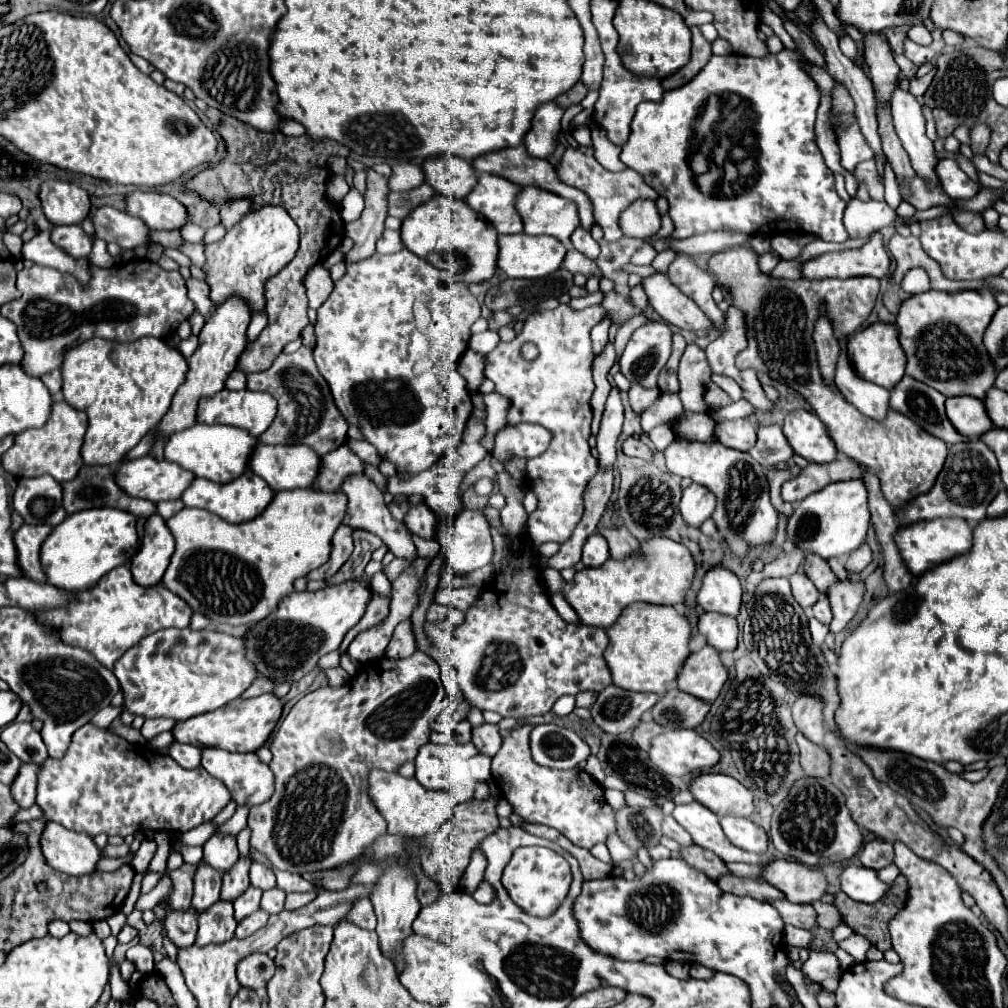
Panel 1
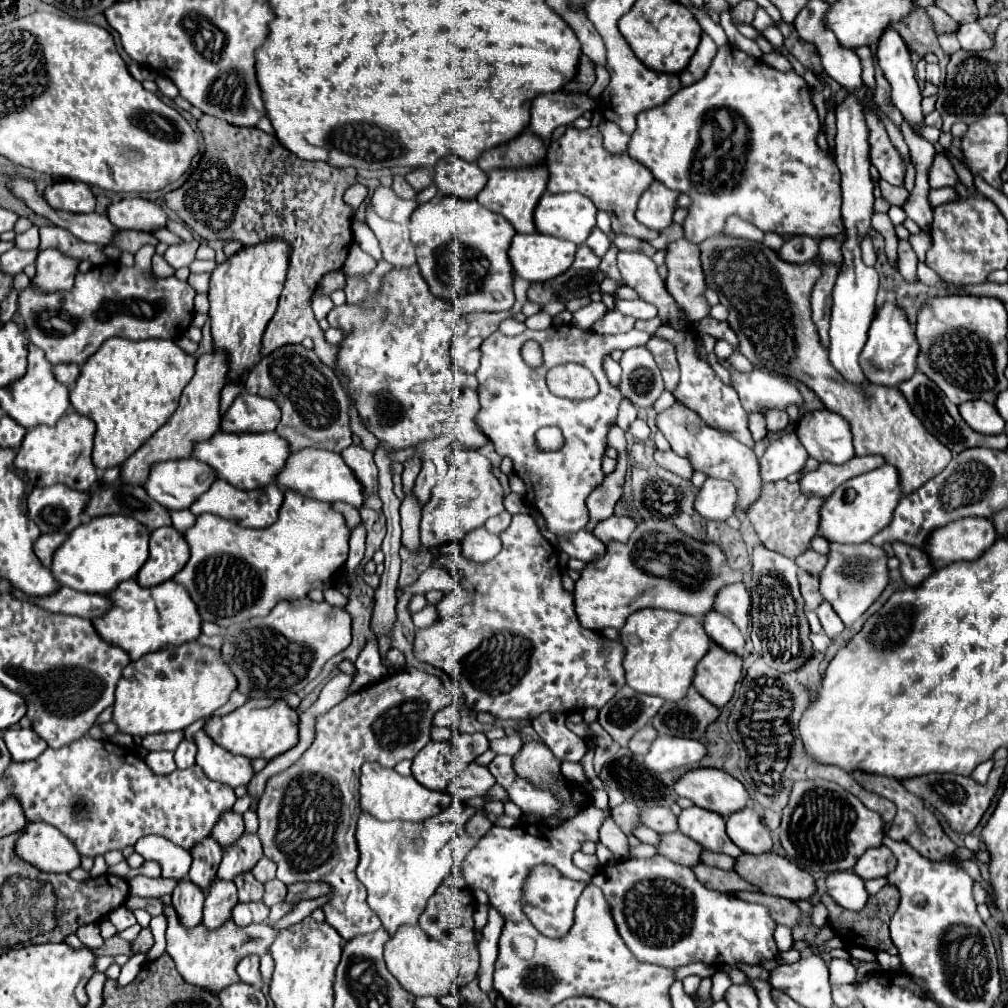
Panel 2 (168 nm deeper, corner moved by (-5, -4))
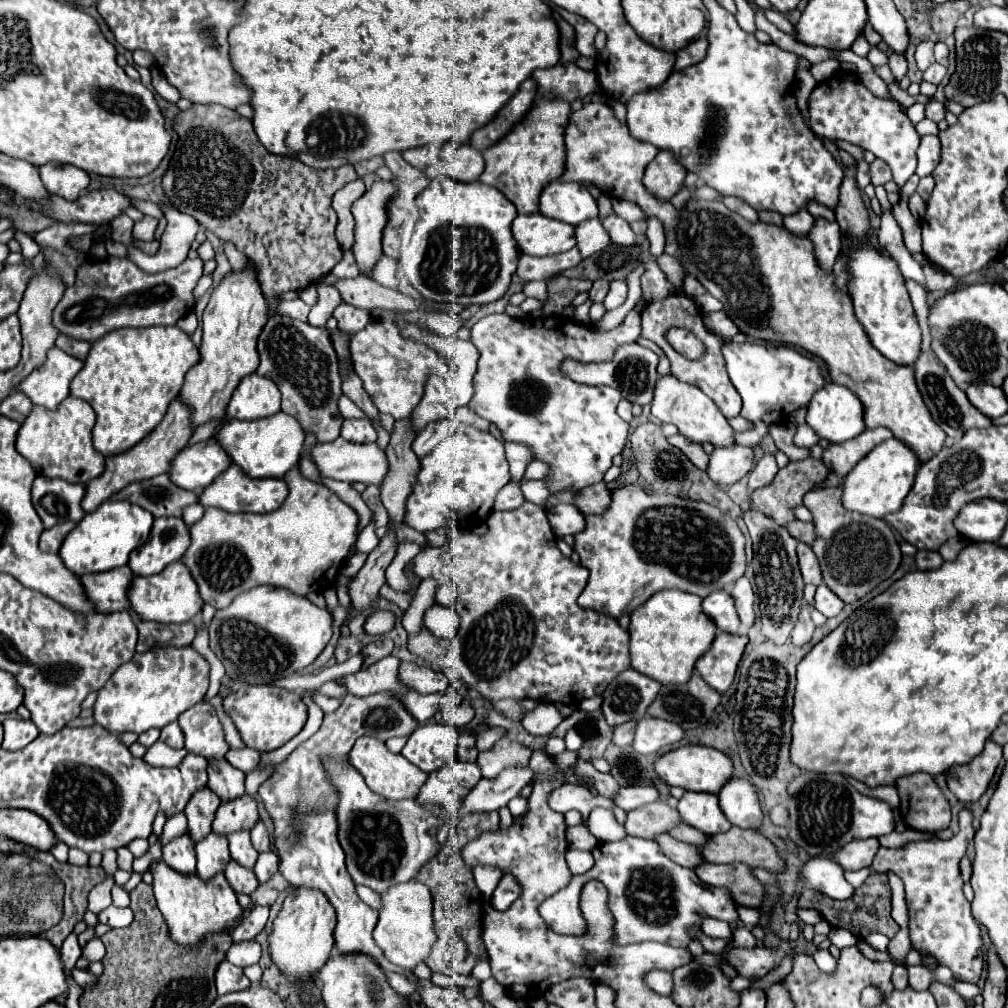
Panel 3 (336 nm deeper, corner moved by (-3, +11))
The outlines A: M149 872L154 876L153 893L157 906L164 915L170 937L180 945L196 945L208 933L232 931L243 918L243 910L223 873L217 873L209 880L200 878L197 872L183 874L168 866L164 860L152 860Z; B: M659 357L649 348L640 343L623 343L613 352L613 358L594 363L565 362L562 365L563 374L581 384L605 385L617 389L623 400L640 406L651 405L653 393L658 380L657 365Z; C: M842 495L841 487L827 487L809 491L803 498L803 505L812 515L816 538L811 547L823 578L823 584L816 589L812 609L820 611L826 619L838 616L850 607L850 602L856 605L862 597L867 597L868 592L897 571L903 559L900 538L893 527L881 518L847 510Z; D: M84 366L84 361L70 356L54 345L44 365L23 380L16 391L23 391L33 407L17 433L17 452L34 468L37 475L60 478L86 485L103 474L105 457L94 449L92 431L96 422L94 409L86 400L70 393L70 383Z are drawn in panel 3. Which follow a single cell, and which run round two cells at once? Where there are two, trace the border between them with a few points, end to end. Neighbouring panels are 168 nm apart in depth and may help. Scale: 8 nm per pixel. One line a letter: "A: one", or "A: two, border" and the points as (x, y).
A: one
B: one
C: two, border (823, 583), (835, 594), (847, 606)
D: two, border (70, 395), (55, 409), (50, 409), (43, 405), (33, 405)

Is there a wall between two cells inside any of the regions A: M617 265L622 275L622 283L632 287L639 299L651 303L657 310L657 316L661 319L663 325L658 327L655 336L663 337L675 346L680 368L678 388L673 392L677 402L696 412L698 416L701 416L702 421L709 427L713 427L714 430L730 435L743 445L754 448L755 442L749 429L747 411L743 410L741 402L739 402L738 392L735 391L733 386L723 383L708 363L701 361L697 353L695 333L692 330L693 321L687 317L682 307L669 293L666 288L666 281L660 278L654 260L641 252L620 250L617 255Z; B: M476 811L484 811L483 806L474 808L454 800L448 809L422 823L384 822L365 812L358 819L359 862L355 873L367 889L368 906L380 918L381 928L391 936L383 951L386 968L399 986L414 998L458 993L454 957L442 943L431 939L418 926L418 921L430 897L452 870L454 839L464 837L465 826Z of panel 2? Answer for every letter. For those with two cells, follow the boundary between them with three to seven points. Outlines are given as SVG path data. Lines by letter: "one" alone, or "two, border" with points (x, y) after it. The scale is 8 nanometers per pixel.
A: two, border (663, 325), (669, 324), (677, 329), (687, 326), (691, 327)
B: two, border (417, 926), (403, 925), (392, 936)

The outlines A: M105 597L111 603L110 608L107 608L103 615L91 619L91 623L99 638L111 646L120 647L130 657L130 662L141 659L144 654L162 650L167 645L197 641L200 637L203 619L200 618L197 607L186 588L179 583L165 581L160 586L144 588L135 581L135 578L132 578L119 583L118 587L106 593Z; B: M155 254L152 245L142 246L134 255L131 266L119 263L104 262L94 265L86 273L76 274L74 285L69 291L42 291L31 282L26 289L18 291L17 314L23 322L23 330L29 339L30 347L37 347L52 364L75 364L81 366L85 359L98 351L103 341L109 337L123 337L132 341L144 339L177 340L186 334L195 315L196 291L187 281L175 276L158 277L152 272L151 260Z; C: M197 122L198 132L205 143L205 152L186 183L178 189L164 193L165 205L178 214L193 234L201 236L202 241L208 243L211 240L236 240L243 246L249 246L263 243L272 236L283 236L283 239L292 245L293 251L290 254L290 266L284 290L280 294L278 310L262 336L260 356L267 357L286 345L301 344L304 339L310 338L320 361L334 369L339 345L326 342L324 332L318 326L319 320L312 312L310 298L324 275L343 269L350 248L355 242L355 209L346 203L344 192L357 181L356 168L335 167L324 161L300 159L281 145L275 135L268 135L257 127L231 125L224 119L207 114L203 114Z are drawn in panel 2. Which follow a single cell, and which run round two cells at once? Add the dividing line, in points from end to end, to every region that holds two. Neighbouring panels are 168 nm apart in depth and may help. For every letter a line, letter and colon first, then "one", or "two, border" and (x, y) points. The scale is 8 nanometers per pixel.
A: one
B: one
C: one

